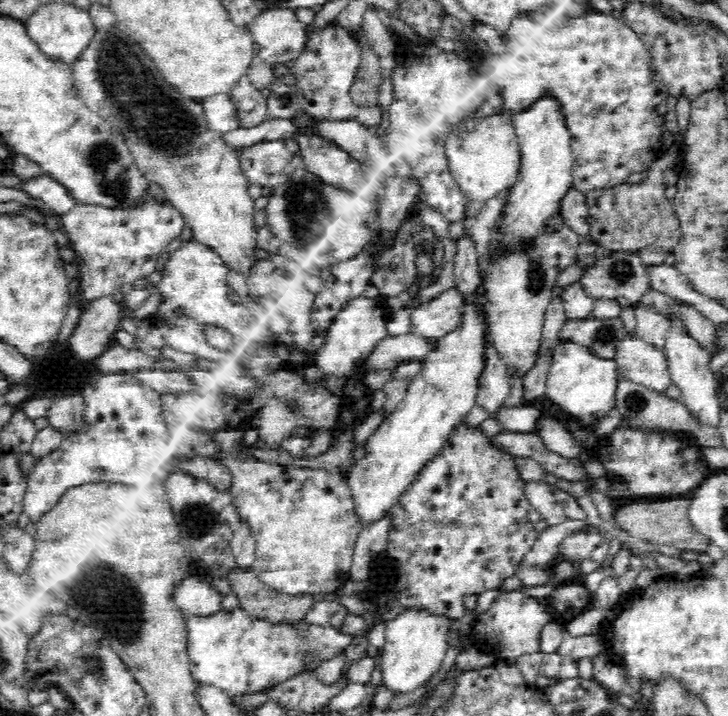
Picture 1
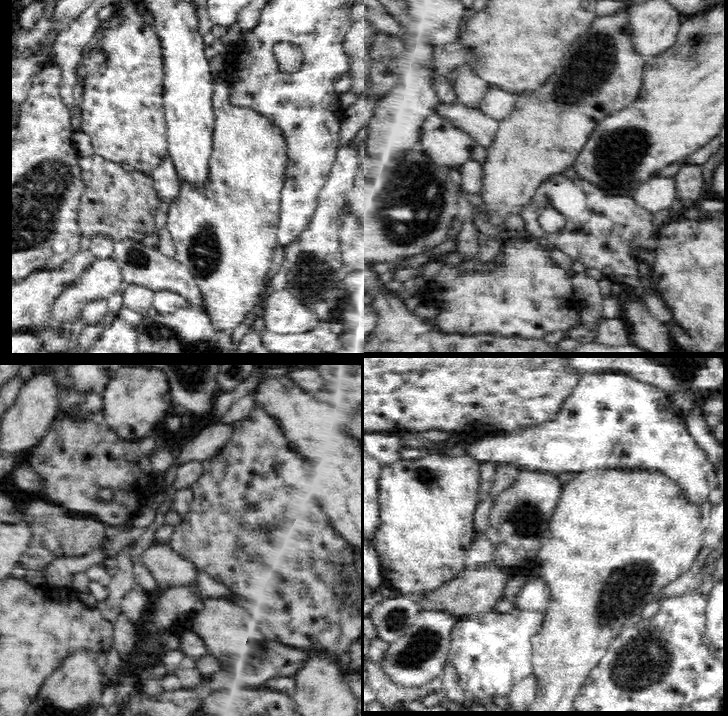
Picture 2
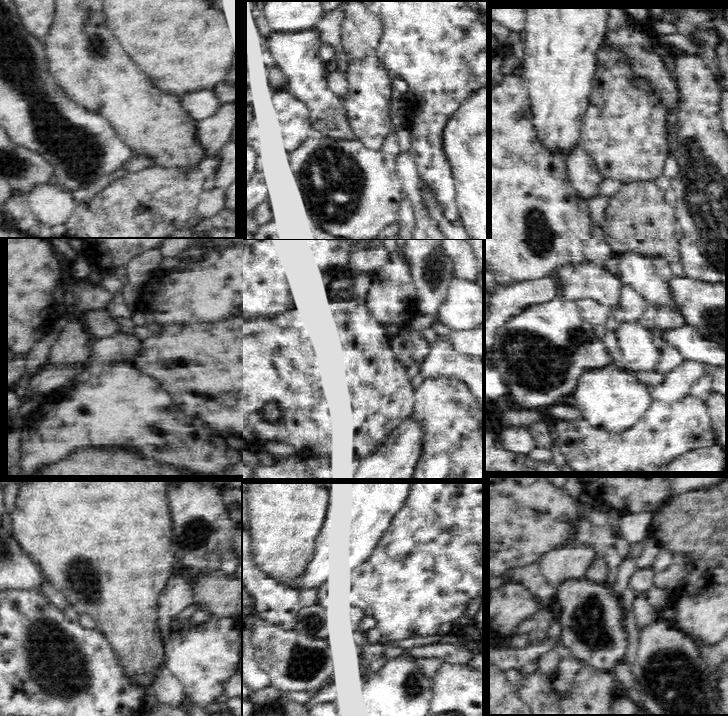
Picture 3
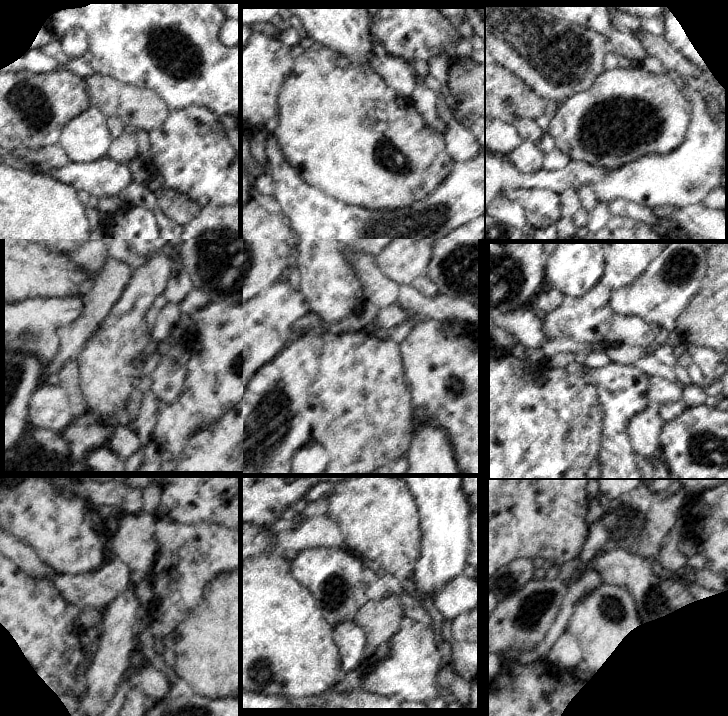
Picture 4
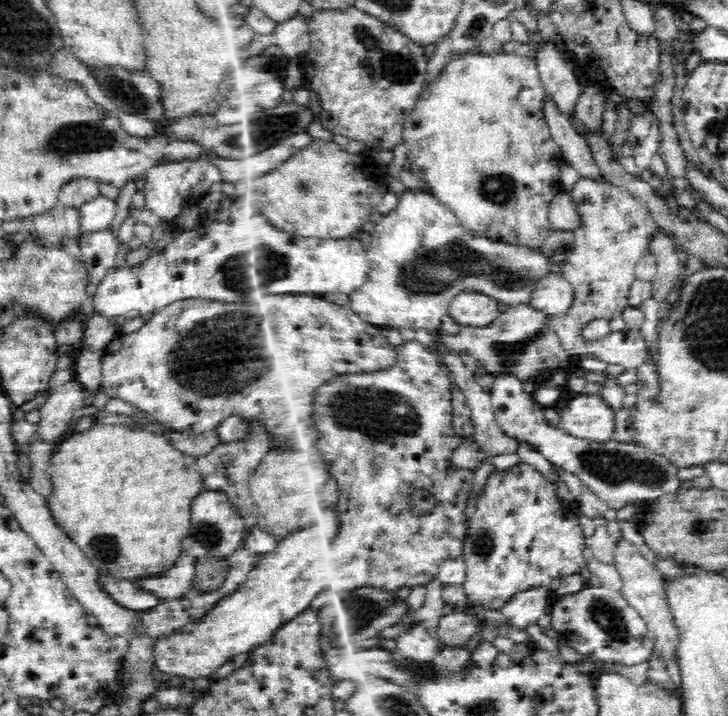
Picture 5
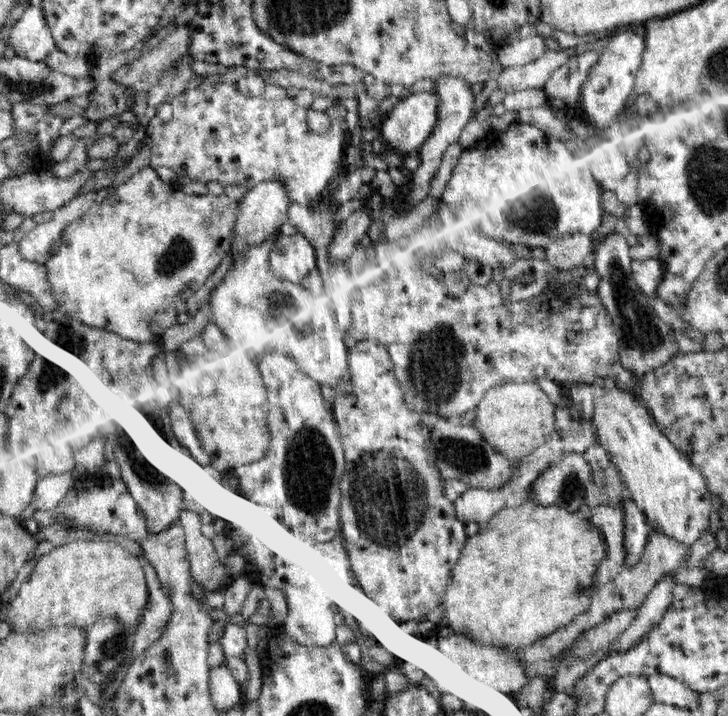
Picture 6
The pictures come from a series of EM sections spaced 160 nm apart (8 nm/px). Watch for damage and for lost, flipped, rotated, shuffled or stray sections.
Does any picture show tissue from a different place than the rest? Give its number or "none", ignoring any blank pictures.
none

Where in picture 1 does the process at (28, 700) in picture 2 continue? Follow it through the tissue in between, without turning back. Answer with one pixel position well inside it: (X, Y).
(694, 629)

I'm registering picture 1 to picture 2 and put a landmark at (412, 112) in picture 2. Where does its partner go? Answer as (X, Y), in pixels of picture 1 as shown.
(296, 124)

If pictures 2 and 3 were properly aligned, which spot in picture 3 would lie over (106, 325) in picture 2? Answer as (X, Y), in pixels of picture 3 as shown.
(658, 340)

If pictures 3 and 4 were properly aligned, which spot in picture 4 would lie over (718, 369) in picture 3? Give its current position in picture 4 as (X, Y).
(630, 175)

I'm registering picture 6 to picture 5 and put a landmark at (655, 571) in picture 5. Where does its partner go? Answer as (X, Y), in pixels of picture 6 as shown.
(549, 40)

